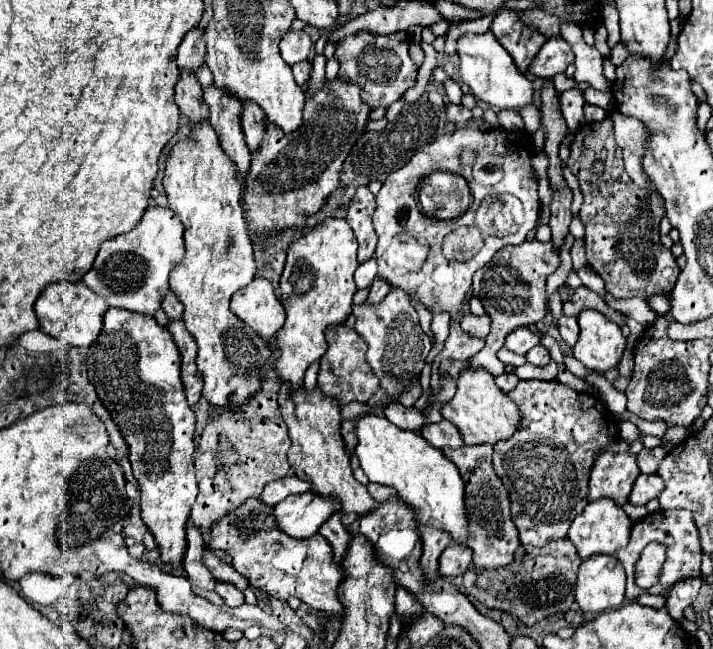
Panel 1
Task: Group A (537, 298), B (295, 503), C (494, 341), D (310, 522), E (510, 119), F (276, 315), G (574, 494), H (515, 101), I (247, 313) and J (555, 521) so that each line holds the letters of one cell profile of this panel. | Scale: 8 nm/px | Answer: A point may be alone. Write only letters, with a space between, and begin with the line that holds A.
A C
B D
E
F I
G J
H

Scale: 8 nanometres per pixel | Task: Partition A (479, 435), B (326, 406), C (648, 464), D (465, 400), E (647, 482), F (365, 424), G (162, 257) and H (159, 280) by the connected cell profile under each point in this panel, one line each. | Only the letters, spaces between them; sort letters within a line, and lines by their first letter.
A D
B
C
E
F
G H

